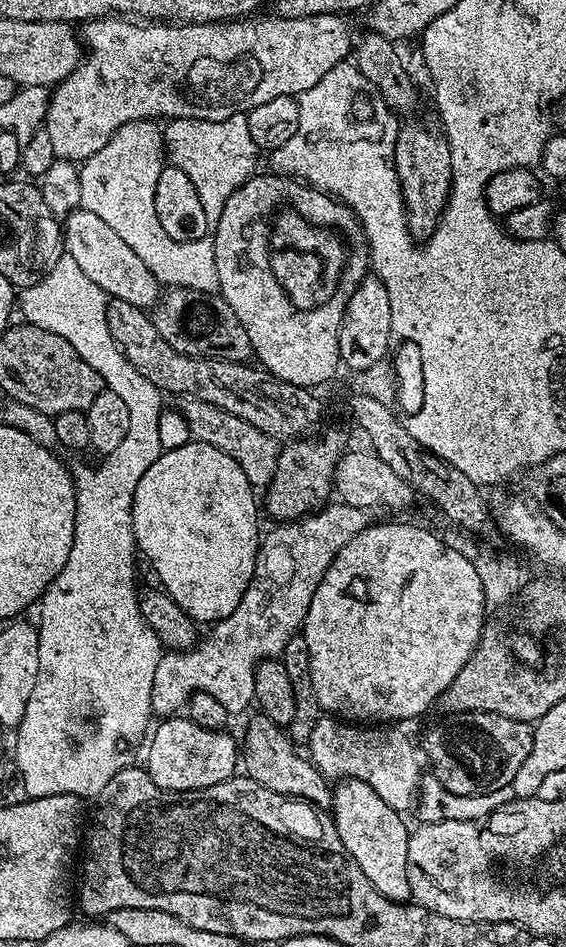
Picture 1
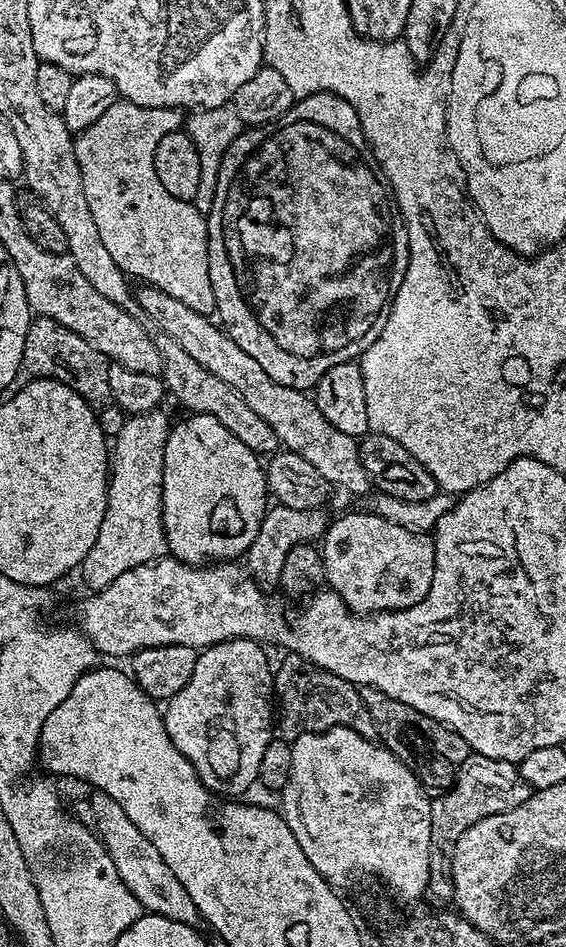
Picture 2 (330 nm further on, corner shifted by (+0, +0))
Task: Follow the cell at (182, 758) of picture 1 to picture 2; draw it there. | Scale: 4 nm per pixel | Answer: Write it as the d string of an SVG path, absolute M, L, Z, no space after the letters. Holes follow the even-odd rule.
M214 644L203 649L197 655L196 666L186 686L178 690L172 699L163 705L162 715L166 734L170 734L170 742L178 746L178 750L194 766L198 778L221 798L236 798L260 778L260 767L266 748L274 739L272 728L264 724L260 716L256 716L256 664L258 657L253 652L211 652Z

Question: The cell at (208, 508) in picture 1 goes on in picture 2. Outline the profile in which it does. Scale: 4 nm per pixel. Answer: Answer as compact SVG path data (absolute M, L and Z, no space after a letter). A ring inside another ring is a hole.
M188 414L185 417L185 420L181 424L173 423L171 425L168 437L166 438L166 450L164 451L162 522L164 523L164 533L166 534L169 553L175 559L183 562L183 564L193 566L207 566L213 562L235 561L237 559L235 556L243 557L247 553L248 547L254 542L254 538L258 538L258 530L262 526L262 518L270 507L270 493L265 465L262 463L261 457L257 453L252 452L250 446L246 446L246 442L242 442L237 436L230 434L230 430L226 430L226 426L222 426L222 422L218 422L218 418L195 414Z

